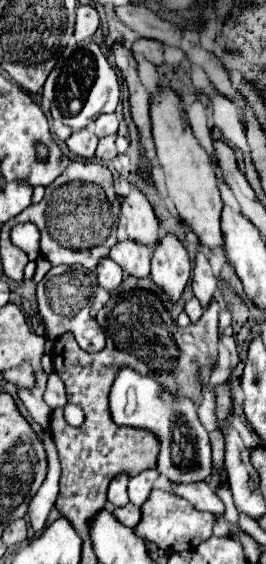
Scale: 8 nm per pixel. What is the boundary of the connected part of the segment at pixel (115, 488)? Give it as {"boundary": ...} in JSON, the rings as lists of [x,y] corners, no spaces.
{"boundary":[[[119,474],[111,480],[109,484],[109,502],[113,508],[121,508],[121,506],[127,506],[129,504],[129,496],[127,496],[127,482],[129,482],[129,476],[127,474]]]}

